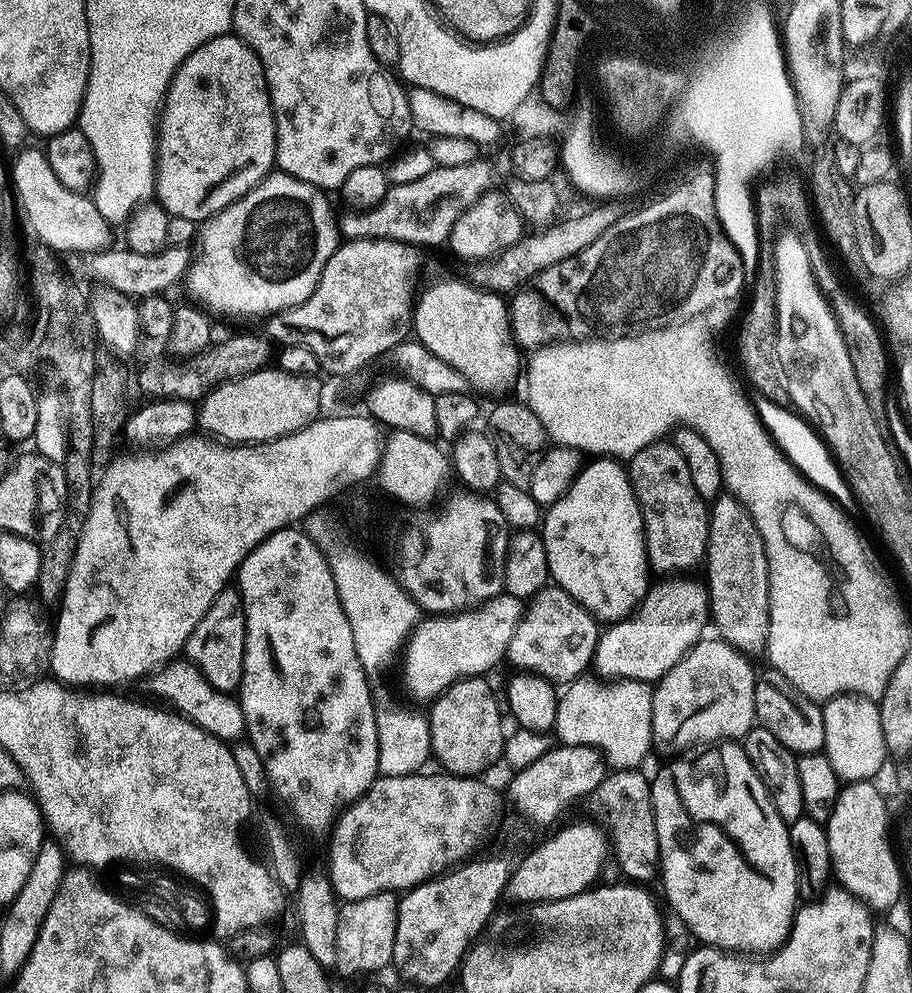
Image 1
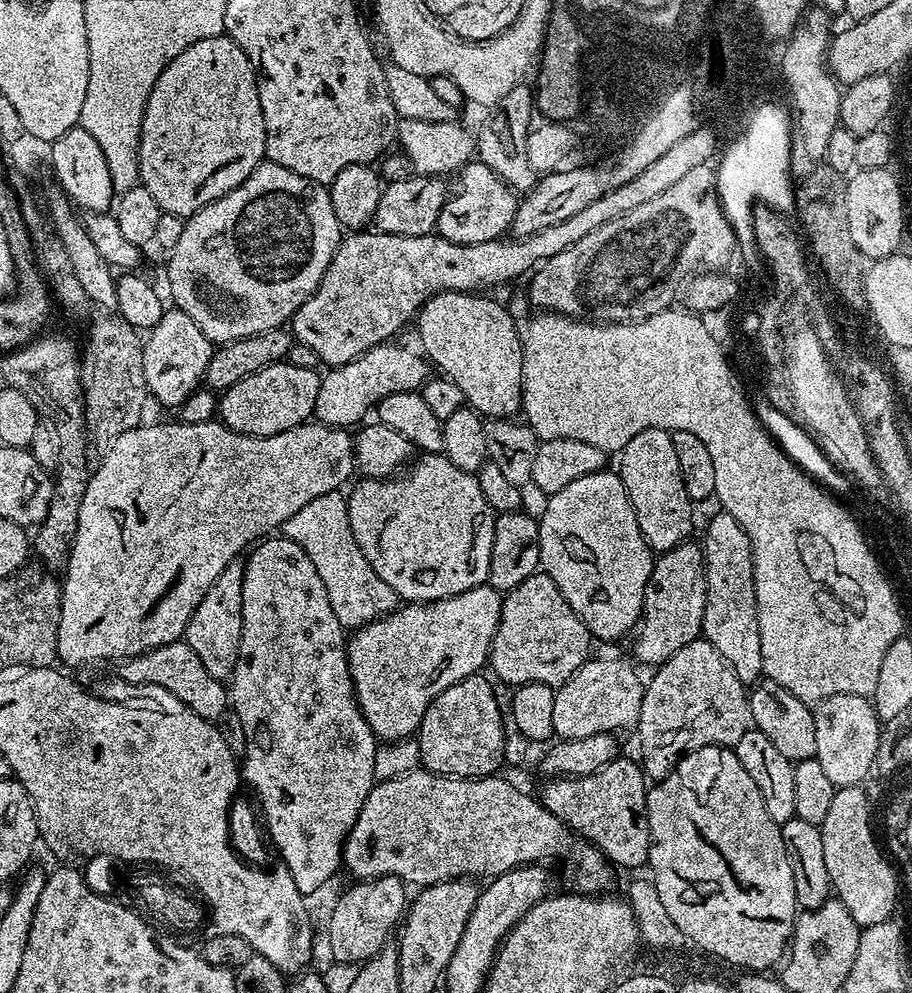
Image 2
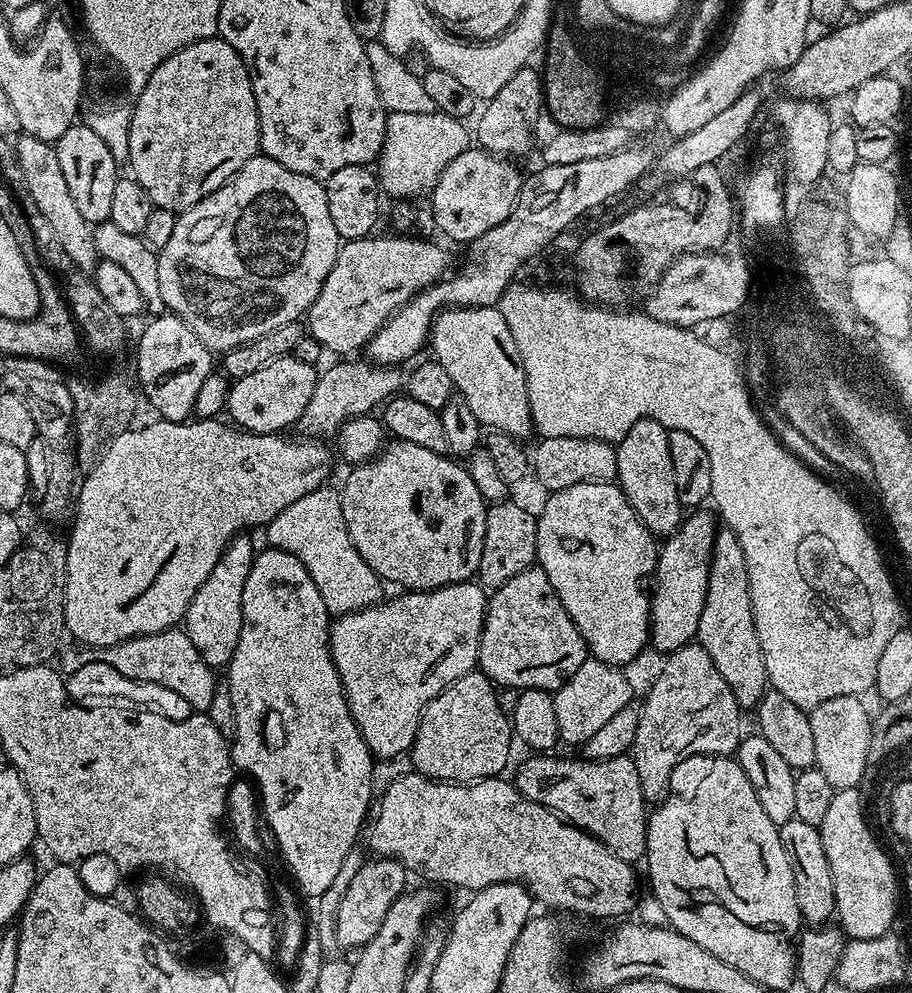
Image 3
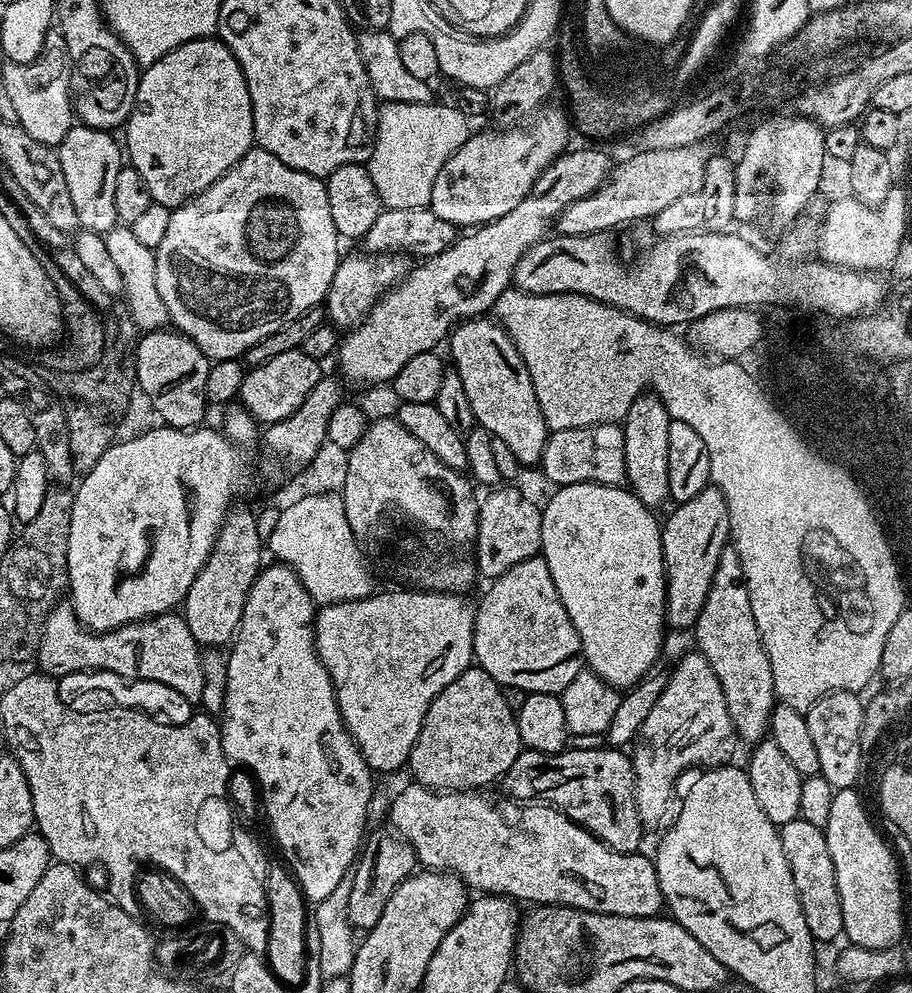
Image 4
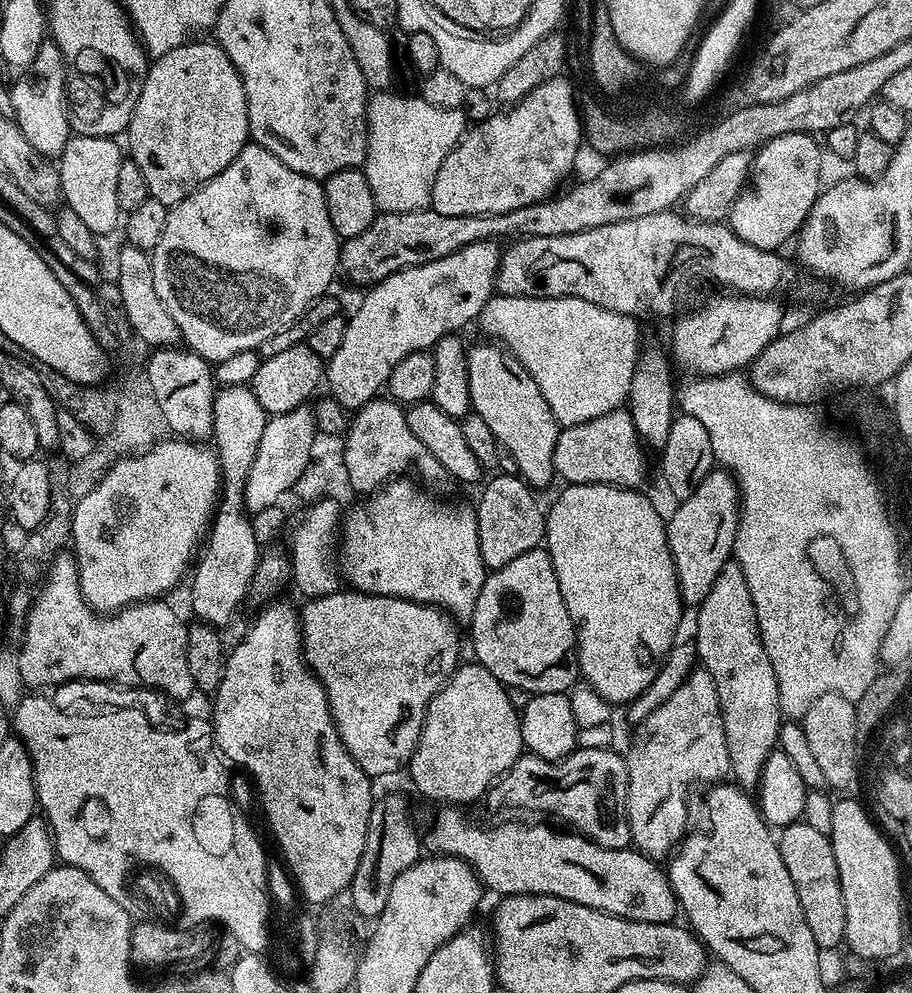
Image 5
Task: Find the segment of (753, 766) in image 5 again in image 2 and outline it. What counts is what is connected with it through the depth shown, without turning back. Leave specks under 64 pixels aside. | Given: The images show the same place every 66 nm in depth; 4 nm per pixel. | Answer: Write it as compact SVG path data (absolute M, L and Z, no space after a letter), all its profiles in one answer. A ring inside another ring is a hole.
M717 511L717 516L704 532L704 577L706 578L706 610L704 611L703 639L709 640L726 658L745 686L752 686L764 676L762 642L758 634L758 610L754 590L754 558L752 543L738 526L738 518L728 512Z

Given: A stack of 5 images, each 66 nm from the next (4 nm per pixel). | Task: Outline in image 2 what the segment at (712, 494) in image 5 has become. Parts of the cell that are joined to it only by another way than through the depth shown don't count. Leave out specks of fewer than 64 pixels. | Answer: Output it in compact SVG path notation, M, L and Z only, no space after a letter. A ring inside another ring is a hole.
M692 543L679 544L655 557L644 591L644 610L634 632L636 656L644 664L665 664L682 646L701 635L706 610L704 549Z

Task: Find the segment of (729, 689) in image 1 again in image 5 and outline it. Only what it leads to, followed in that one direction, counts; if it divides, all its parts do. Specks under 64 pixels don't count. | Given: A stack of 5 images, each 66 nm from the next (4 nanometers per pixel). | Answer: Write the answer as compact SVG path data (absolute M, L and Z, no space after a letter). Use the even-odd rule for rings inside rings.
M694 670L633 732L636 733L632 745L626 751L632 844L646 856L667 857L681 843L689 827L688 787L719 781L730 772L724 719L714 678L709 672Z

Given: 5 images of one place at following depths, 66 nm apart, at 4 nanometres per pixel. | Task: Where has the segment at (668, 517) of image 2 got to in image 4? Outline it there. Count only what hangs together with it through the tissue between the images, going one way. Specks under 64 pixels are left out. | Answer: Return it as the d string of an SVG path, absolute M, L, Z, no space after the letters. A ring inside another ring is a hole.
M642 394L624 415L624 449L626 450L626 484L648 508L660 510L670 497L670 422L666 406L655 394Z

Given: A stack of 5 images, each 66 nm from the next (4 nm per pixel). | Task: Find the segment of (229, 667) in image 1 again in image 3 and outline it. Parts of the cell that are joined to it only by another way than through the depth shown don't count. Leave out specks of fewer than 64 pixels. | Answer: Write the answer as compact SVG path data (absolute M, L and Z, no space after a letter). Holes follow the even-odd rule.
M241 534L233 538L228 549L218 558L214 570L210 570L210 578L198 586L198 594L190 598L190 606L186 610L182 621L183 631L187 632L190 642L200 652L200 657L208 663L213 670L227 669L228 664L234 658L234 650L238 646L238 638L242 634L242 590L246 590L246 578L250 578L250 566L256 561L257 549L247 540L247 535Z

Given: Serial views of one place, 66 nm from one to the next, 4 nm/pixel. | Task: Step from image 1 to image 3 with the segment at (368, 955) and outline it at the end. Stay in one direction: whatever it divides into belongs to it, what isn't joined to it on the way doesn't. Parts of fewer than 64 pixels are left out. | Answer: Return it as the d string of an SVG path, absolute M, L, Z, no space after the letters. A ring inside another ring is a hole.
M365 859L362 870L358 870L358 874L354 874L354 882L350 882L346 894L342 894L342 902L338 902L336 911L337 945L341 949L344 947L359 950L369 944L374 938L374 934L378 934L378 930L381 929L382 922L385 921L386 914L390 911L390 906L394 906L396 899L403 896L409 887L408 879L410 879L408 869L397 860Z

